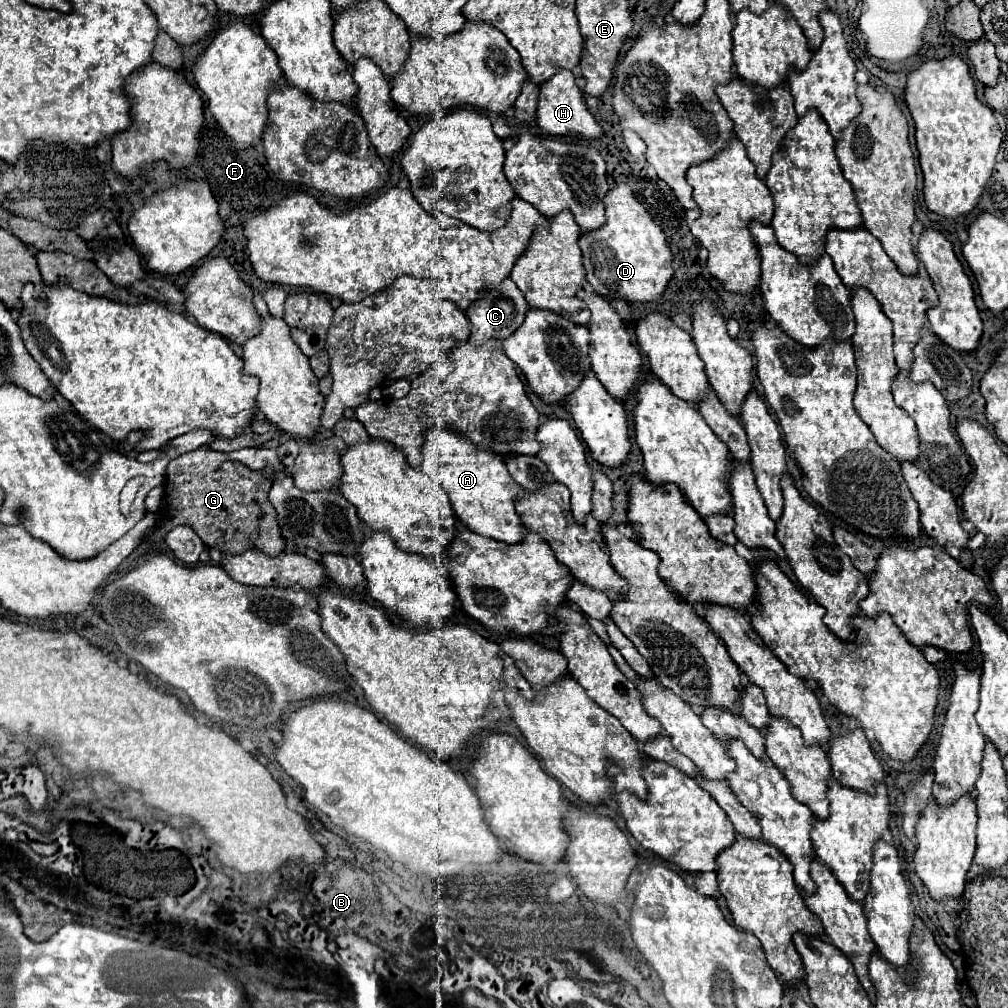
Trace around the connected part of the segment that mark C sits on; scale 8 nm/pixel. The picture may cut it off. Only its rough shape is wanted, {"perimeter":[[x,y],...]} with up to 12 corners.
{"perimeter":[[511,277],[469,309],[469,341],[507,339],[527,301]]}

